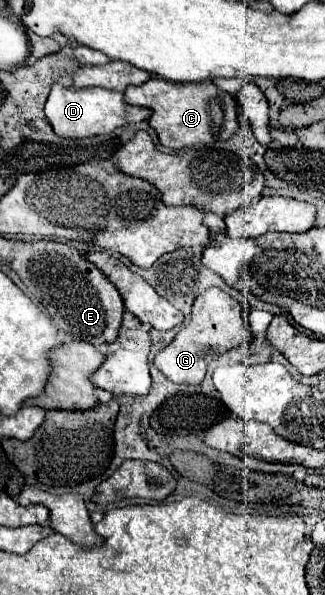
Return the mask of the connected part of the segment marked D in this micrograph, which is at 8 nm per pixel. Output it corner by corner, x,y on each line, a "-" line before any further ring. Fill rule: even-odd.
54,84
50,90
50,96
44,106
44,114
54,130
56,136
60,138
92,138
100,134
110,134
112,130
132,124
132,122
142,122
152,116
148,108
138,108
138,106
126,106
124,94
122,92
112,92
106,88
62,88
60,84

